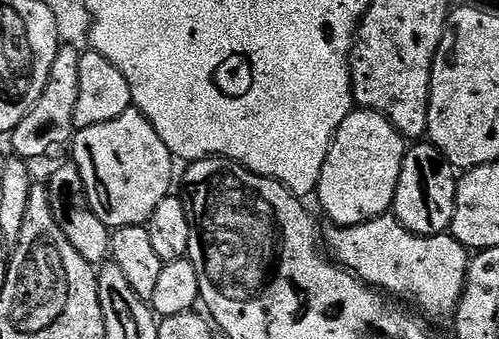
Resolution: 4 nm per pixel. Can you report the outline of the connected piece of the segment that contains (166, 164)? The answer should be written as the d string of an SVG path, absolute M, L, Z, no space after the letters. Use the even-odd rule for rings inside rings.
M126 110L109 124L93 124L93 128L78 131L74 146L73 161L81 172L89 204L109 228L146 224L157 204L172 193L171 177L176 165L173 155L140 110Z

